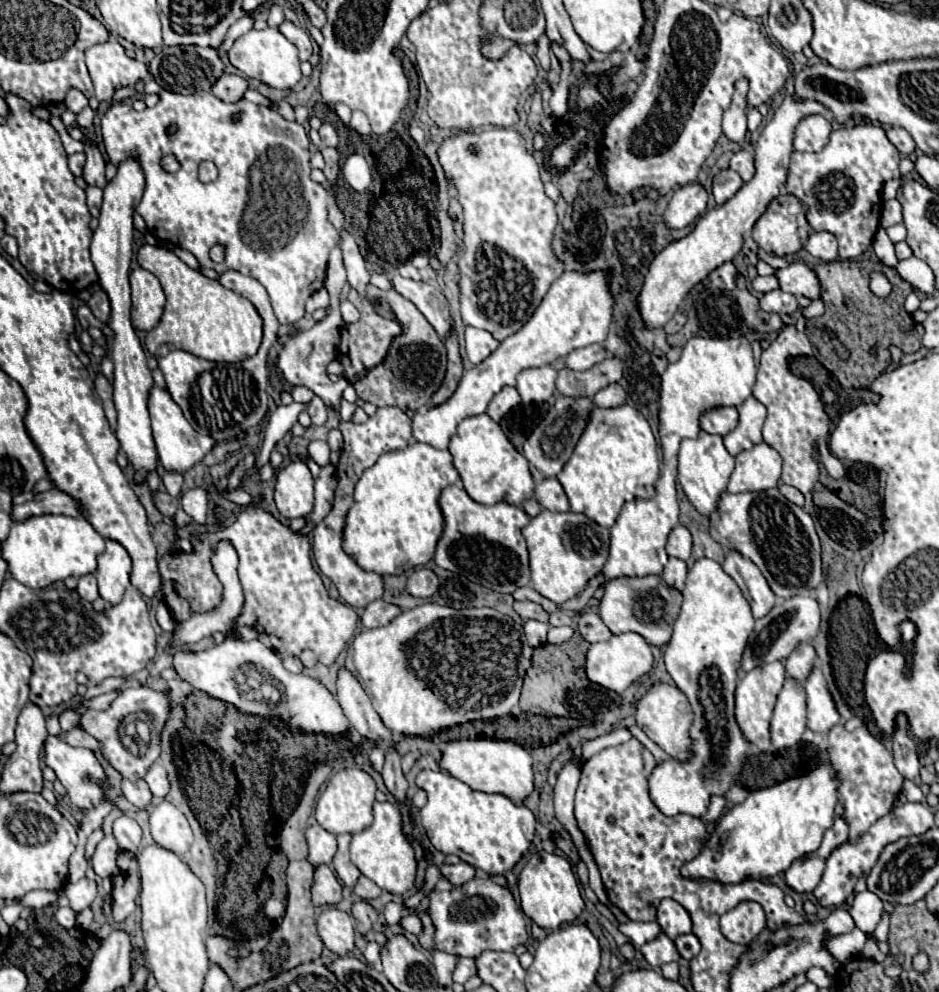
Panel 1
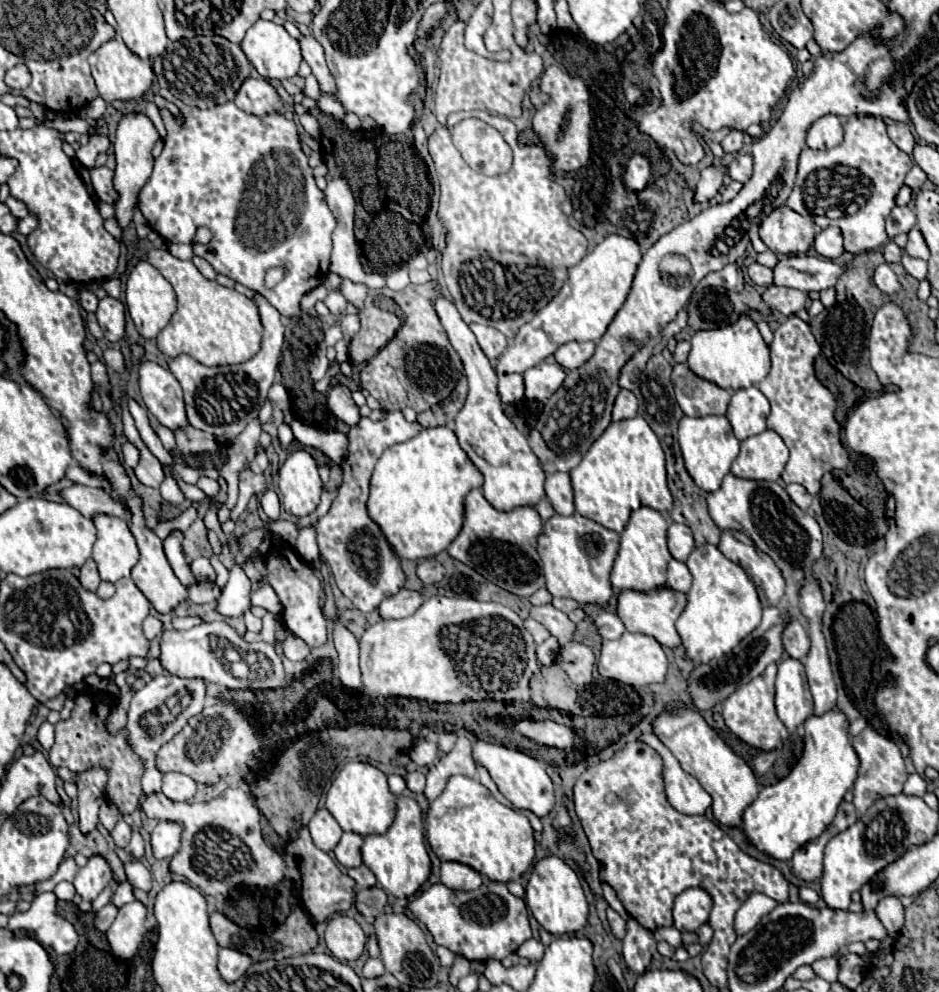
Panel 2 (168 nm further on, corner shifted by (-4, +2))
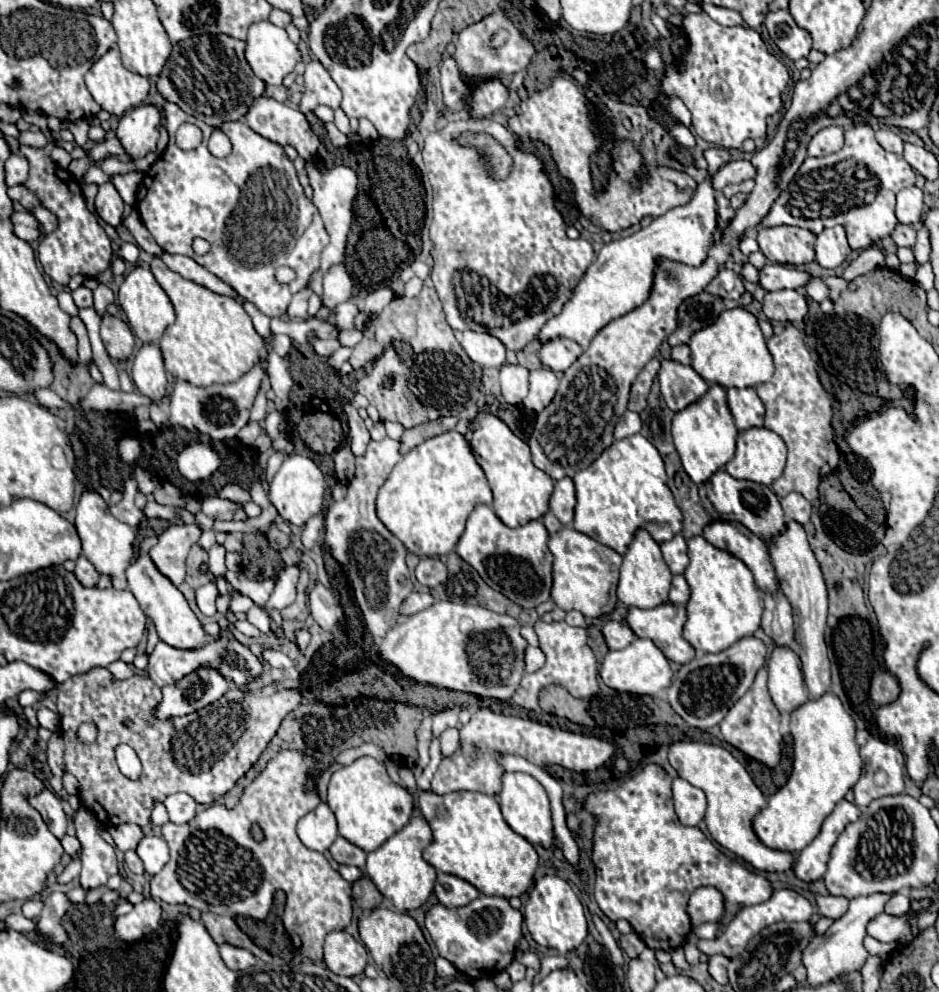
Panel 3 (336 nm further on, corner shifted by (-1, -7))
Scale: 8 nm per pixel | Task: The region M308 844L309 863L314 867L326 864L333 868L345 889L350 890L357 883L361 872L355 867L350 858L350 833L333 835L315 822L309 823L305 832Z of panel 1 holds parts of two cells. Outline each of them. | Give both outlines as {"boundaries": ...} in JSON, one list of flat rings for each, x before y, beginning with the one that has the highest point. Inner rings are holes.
{"boundaries":[[[315,822,309,823,305,832,305,838,308,844,309,863,314,867,320,864,332,866,332,859,338,849,336,835,326,831,324,827]],[[342,833,336,835,338,849,332,859,332,868,338,876,338,880,342,882,345,889,350,890,357,883,361,872,355,867,350,858,350,844,352,836,350,833]]]}

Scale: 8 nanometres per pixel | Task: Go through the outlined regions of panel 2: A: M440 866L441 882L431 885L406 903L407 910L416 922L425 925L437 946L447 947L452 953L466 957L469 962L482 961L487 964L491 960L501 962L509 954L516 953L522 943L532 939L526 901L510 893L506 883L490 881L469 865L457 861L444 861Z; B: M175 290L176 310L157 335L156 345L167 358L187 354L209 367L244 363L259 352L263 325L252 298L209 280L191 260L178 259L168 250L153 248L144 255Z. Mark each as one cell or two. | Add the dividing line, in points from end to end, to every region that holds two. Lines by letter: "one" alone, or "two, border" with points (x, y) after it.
A: two, border (484, 877), (478, 887), (473, 890), (456, 890), (440, 882)
B: one

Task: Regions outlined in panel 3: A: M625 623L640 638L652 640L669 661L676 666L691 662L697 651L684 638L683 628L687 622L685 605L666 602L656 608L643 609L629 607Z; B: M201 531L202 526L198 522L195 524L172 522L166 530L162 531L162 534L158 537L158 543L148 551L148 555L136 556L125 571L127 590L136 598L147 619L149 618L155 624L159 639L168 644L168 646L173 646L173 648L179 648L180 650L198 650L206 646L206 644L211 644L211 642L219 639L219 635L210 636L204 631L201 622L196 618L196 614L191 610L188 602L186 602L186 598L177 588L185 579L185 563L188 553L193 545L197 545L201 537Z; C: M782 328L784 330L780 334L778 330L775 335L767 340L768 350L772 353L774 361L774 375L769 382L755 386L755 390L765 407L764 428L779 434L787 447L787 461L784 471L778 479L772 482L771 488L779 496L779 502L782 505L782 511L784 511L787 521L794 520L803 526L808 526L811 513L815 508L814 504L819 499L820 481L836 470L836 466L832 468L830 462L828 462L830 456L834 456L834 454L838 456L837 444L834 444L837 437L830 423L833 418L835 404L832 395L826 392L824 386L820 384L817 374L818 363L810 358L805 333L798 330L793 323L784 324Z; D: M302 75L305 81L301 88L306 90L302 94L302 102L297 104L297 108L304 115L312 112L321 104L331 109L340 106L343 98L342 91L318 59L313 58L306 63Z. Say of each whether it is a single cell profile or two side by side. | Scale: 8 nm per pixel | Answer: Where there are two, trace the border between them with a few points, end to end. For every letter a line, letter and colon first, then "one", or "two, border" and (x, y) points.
A: one
B: two, border (148, 555), (153, 565), (176, 586)
C: two, border (779, 499), (787, 493), (795, 491), (801, 493), (813, 504)
D: one

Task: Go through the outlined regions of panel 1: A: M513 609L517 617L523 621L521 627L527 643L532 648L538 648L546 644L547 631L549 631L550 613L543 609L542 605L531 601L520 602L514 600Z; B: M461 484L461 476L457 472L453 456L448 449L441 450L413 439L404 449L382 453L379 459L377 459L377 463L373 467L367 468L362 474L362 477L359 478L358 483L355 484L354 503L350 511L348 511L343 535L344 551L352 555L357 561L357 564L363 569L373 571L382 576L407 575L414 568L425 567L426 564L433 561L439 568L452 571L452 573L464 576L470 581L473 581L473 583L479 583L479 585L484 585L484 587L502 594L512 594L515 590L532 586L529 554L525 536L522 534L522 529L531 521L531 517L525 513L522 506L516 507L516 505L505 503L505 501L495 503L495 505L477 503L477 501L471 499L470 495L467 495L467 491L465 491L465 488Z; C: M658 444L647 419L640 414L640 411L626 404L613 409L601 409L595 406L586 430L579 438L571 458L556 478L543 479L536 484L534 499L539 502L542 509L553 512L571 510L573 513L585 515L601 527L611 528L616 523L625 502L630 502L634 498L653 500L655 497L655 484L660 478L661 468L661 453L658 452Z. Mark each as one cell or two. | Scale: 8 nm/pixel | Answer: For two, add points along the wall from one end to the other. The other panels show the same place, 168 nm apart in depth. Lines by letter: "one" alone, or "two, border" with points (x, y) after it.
A: two, border (523, 622), (528, 619), (536, 619), (548, 624)
B: two, border (460, 485), (448, 485), (440, 493), (438, 504), (444, 527), (436, 542), (433, 560)
C: two, border (557, 478), (567, 497), (570, 509)

